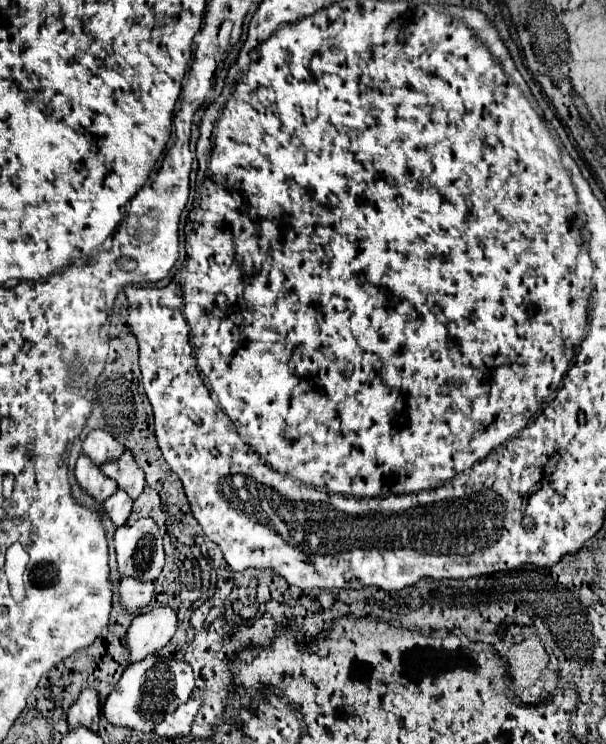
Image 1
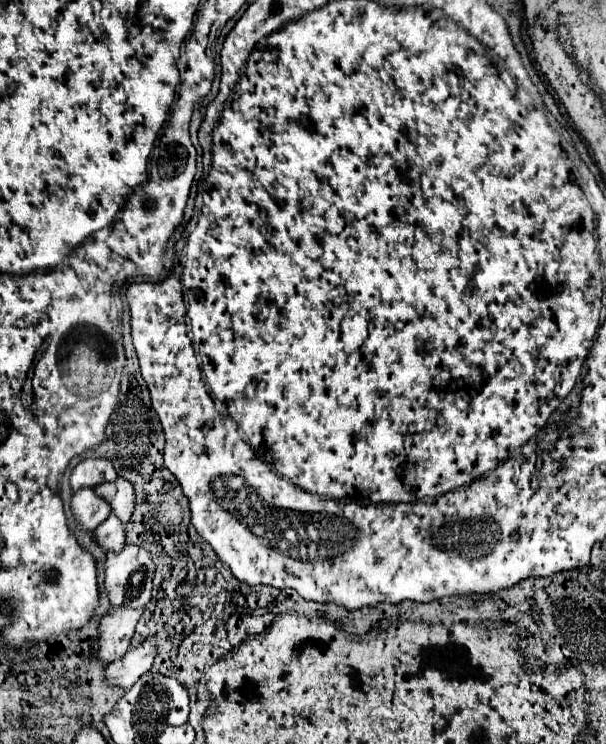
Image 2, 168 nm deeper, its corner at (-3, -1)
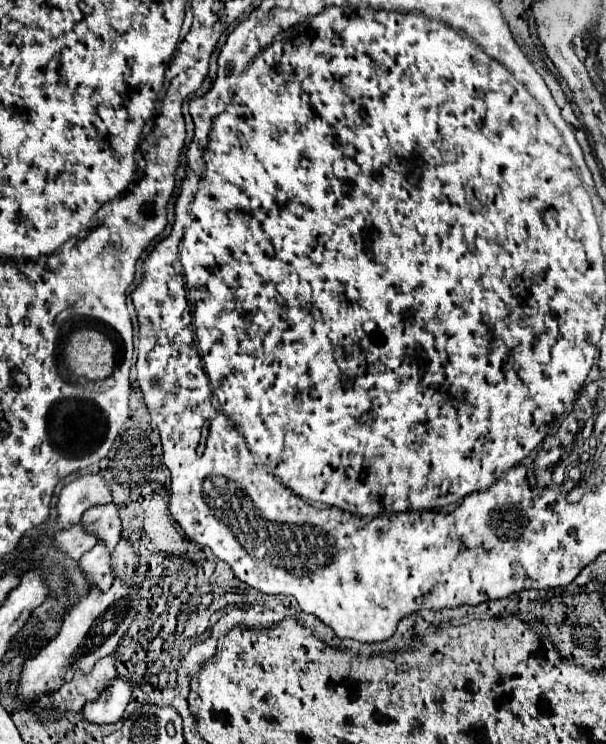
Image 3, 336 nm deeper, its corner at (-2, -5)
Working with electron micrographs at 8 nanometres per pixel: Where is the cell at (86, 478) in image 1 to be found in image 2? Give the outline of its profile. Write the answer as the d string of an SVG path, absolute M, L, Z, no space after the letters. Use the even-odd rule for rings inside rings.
M93 487L79 489L71 499L71 509L77 515L77 519L81 521L83 529L87 531L93 531L111 513L111 507L107 507L107 501L99 499Z

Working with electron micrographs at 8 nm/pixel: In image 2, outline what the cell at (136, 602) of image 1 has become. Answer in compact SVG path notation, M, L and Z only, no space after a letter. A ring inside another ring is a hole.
M117 607L103 615L99 625L99 659L111 663L129 649L129 641L135 633L135 625L145 607Z

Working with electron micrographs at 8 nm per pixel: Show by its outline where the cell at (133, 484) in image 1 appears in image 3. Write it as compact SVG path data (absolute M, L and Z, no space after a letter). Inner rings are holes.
M114 503L92 507L90 511L86 511L82 517L82 527L86 527L86 531L94 531L98 541L106 543L110 551L114 551L116 543L120 541L120 517Z

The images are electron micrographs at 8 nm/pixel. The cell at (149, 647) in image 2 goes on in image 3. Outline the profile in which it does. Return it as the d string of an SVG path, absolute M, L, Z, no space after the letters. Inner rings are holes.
M114 679L98 697L98 701L86 703L82 715L88 723L94 725L112 725L118 723L124 715L124 709L130 701L132 685L126 679Z

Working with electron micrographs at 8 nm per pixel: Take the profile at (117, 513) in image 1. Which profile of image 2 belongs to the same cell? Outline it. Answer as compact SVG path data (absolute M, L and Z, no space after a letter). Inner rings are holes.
M111 513L97 529L95 529L97 543L101 543L107 551L121 551L125 545L125 525Z

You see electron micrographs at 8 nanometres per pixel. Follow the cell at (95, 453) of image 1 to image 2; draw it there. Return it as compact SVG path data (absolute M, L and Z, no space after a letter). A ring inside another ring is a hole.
M87 457L73 469L71 487L73 487L73 491L77 491L81 487L95 487L103 481L113 481L115 477L117 477L117 471L115 471L111 459Z

